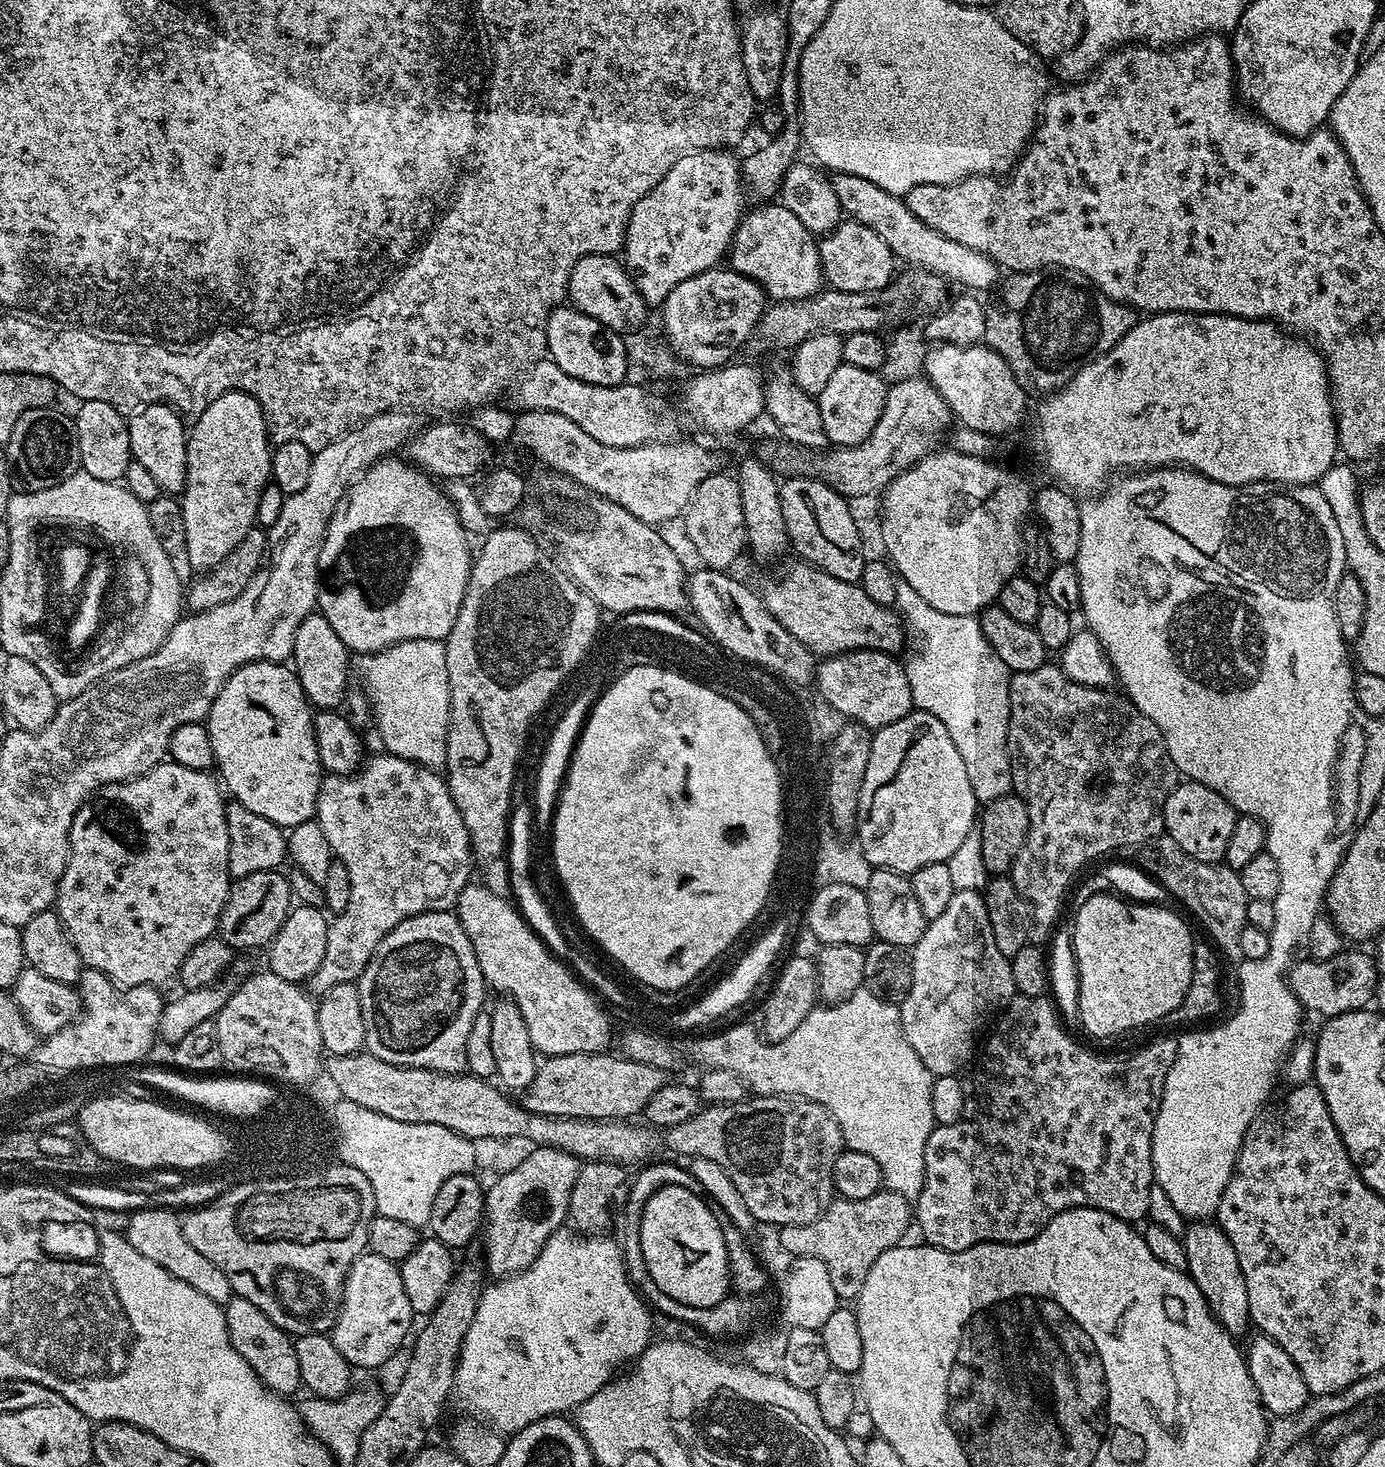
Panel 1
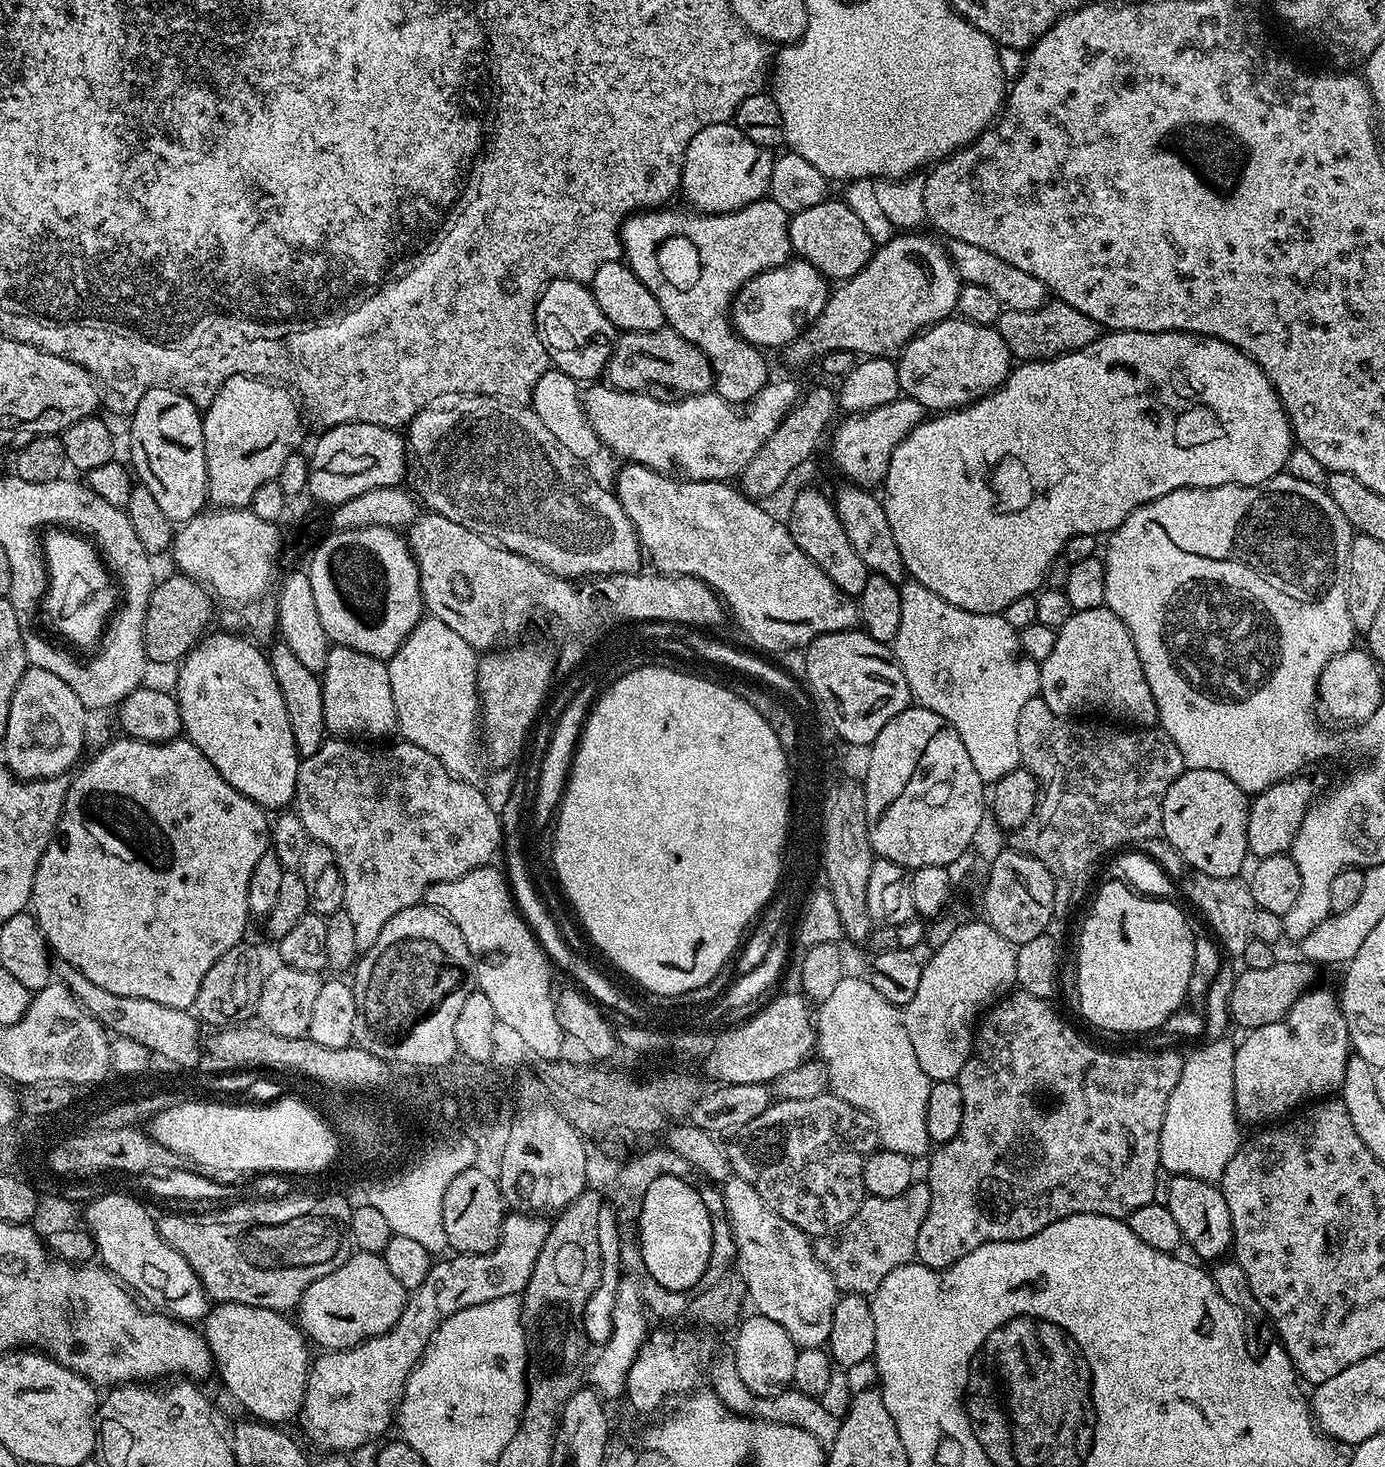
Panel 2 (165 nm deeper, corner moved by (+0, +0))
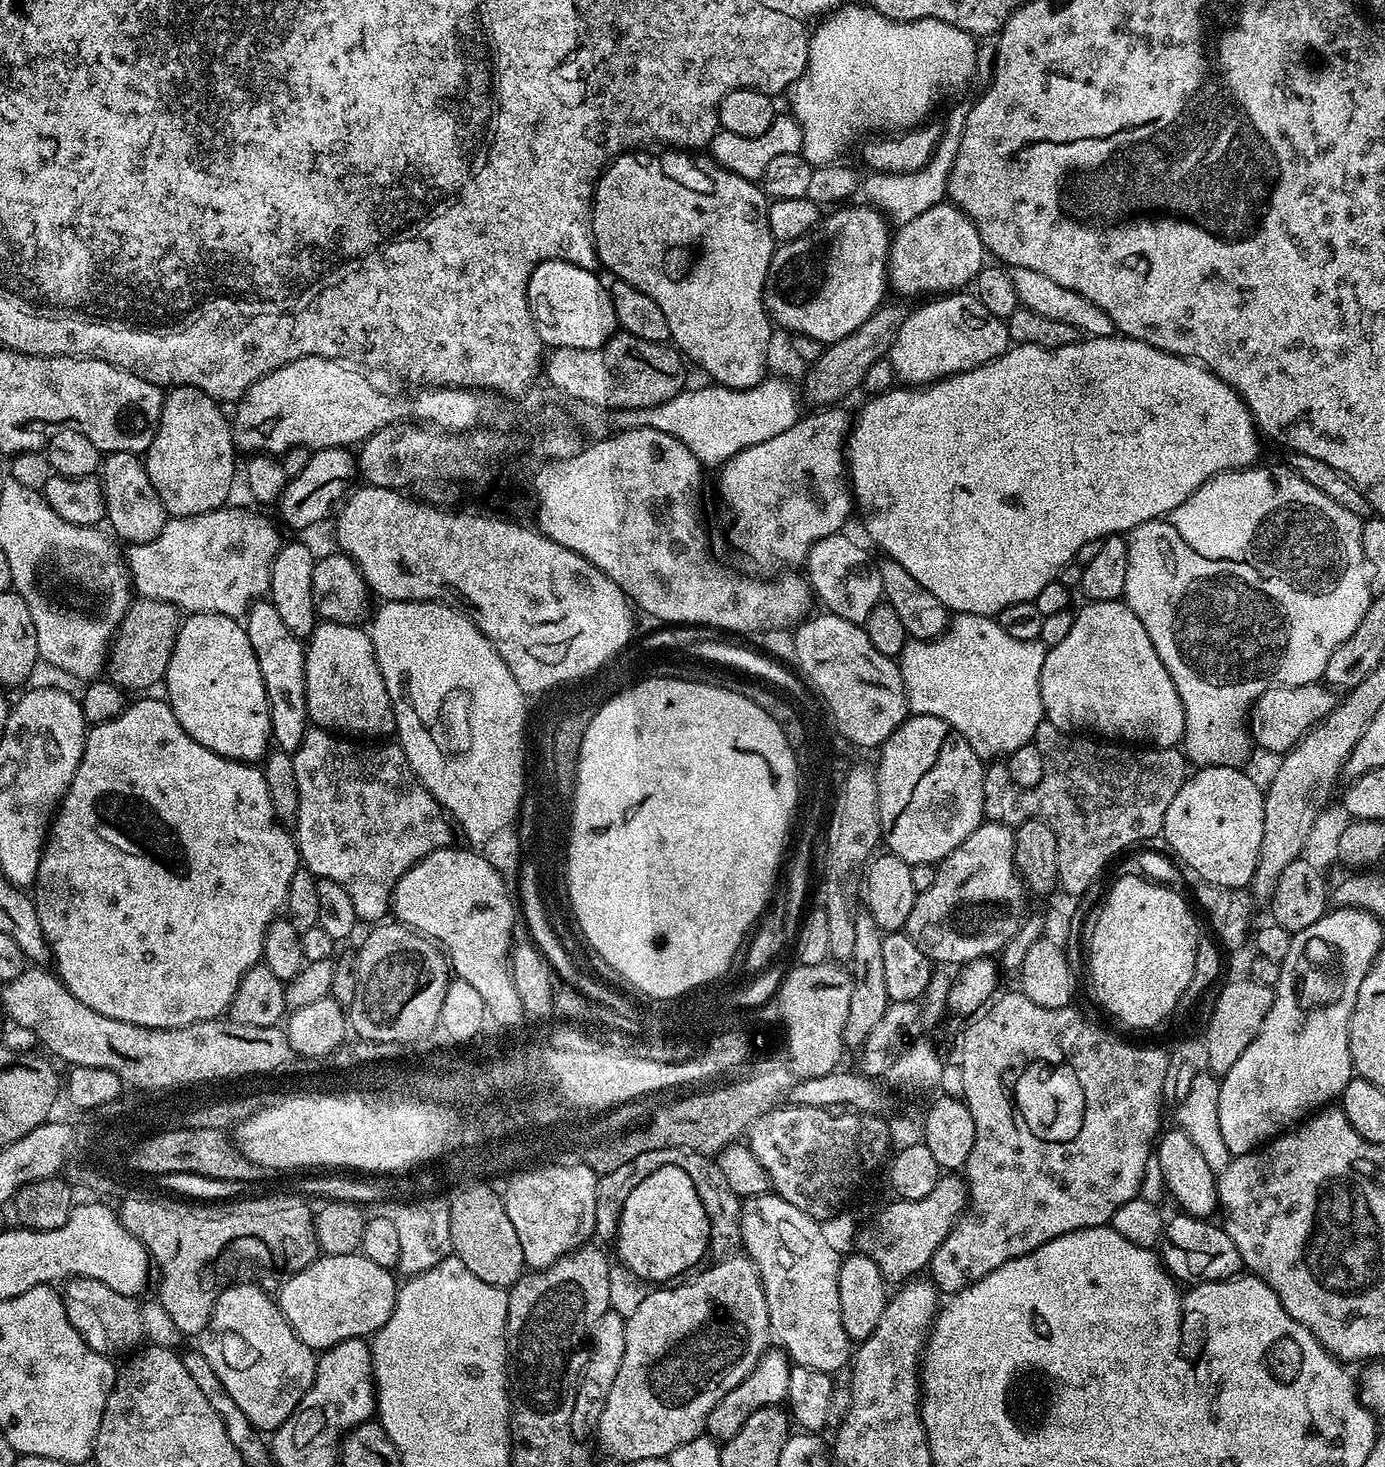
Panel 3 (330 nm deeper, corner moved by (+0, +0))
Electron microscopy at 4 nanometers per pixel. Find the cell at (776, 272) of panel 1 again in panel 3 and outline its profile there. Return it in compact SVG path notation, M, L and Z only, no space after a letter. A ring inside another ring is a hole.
M633 150L616 157L600 174L592 198L592 241L596 244L596 259L601 265L605 264L616 275L617 281L634 286L642 290L654 302L658 302L658 310L666 314L668 335L671 343L689 361L692 360L704 372L713 376L717 385L726 388L752 388L765 379L764 363L768 360L768 347L772 344L773 321L764 307L764 283L768 281L768 271L774 251L774 241L770 230L768 217L769 197L765 196L764 189L759 183L742 178L721 164L700 154L695 160L695 155L684 150L664 150L661 156L651 156L648 150Z

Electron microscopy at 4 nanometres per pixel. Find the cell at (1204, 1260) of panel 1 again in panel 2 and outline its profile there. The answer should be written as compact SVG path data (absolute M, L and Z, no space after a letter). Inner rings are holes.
M1172 1176L1169 1181L1166 1203L1170 1214L1174 1214L1178 1222L1178 1230L1182 1230L1183 1243L1187 1247L1189 1244L1193 1254L1201 1256L1196 1257L1201 1261L1215 1262L1221 1259L1232 1246L1232 1223L1230 1206L1226 1206L1226 1198L1219 1187L1211 1180L1199 1180L1189 1176Z

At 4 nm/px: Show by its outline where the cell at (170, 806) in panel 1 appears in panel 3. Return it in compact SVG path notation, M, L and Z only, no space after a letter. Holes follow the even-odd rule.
M167 699L136 700L133 704L131 701L114 718L110 718L101 724L93 724L87 729L84 737L84 753L78 762L78 770L66 790L64 799L60 801L54 813L48 839L44 842L44 853L36 871L34 899L36 909L38 910L38 922L42 922L44 937L52 951L54 971L59 976L60 981L66 986L66 990L70 990L70 994L74 994L74 998L78 998L78 1002L90 1006L90 1010L94 1010L98 1014L106 1014L106 1018L114 1018L118 1022L130 1022L134 1026L142 1026L143 1028L185 1028L203 1020L215 1020L227 1013L230 1002L234 998L234 994L238 990L242 978L251 968L261 963L264 954L264 940L268 936L268 927L272 925L273 920L281 915L282 909L287 905L290 878L294 878L296 869L301 867L301 864L300 853L296 851L293 833L285 825L276 821L263 767L257 766L252 762L231 760L225 756L219 756L218 754L214 754L214 750L206 750L206 746L194 742L194 738L190 738L190 734L186 734L186 730L182 730L178 718L174 718L174 710L168 705Z

